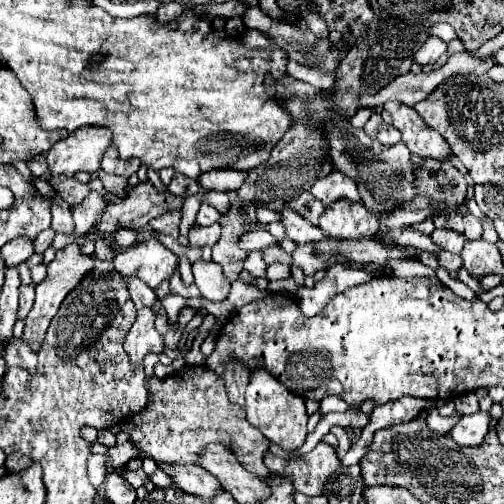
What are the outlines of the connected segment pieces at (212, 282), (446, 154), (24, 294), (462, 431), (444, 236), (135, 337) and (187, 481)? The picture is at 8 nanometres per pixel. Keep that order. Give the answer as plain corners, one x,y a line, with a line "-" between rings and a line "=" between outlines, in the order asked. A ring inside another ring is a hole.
211,261
209,263
194,263
192,265
194,271
194,283
200,289
202,297
206,297
208,301
222,301
228,297
230,293
230,281
224,277
220,265
=
388,101
384,103
384,111
390,113
392,125
402,133
402,141
414,155
432,157
438,161
448,161
452,157
452,151
444,137
430,129
412,107
=
22,285
20,287
20,307
18,307
18,319
26,319
34,303
34,287
32,285
=
478,411
474,415
466,415
460,419
460,425
452,429
452,439
460,445
480,445
490,429
490,413
=
434,229
432,239
436,239
436,243
440,243
440,247
444,247
450,253
460,253
464,247
464,235
452,231
452,229
=
144,307
138,311
138,317
126,335
124,351
128,353
134,367
140,365
140,361
148,353
162,353
164,351
162,335
154,329
154,311
152,309
=
160,465
160,469
184,491
190,495
198,495
202,499
212,499
212,495
218,495
224,491
212,475
208,475
204,469
196,465

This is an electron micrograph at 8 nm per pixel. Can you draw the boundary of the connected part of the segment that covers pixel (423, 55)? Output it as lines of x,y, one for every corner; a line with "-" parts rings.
430,37
430,39
424,43
424,47
422,47
420,51
416,51
414,61
420,63
420,65
436,63
438,57
440,57
442,53
446,53
446,49
448,49
448,45
446,45
442,39
438,39
438,37

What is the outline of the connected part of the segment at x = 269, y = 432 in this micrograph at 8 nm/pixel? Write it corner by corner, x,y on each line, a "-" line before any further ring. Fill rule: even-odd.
264,367
252,371
250,375
250,383
246,387
246,419
254,427
258,427
272,443
280,445
284,451
296,451
304,445
306,423
308,423
304,399
300,395
294,395

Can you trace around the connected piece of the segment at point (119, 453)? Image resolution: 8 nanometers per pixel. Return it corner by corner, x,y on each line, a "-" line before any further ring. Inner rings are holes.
120,431
116,435
116,447
108,449
110,451
110,457
114,459
114,467
120,467
120,465
126,465
130,459
134,459
136,455
136,447
132,447
134,443
130,441
130,435

